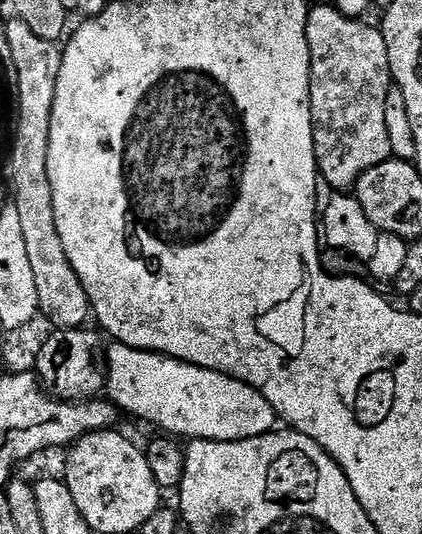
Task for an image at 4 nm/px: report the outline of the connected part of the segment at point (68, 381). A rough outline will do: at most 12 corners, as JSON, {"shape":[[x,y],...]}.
{"shape":[[96,329],[55,330],[35,373],[62,402],[107,386]]}

